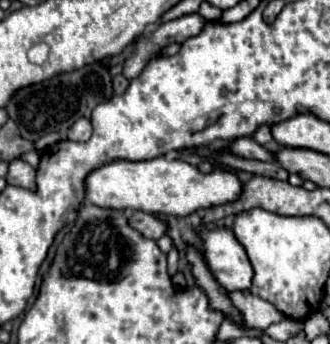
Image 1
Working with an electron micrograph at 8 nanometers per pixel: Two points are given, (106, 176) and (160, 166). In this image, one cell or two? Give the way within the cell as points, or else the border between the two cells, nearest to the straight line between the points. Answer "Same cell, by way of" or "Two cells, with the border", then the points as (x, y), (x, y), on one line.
Same cell, by way of (150, 169)

